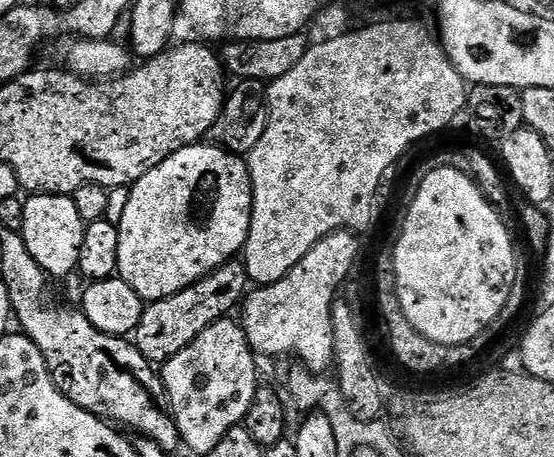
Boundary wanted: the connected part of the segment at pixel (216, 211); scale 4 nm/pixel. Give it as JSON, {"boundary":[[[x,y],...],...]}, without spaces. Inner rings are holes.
{"boundary":[[[215,143],[192,144],[170,154],[170,158],[131,185],[128,194],[124,213],[118,219],[120,241],[116,270],[119,279],[126,281],[141,301],[161,300],[181,292],[215,268],[229,263],[235,257],[232,255],[244,247],[252,220],[252,181],[248,179],[248,165],[239,155],[225,152]]]}

